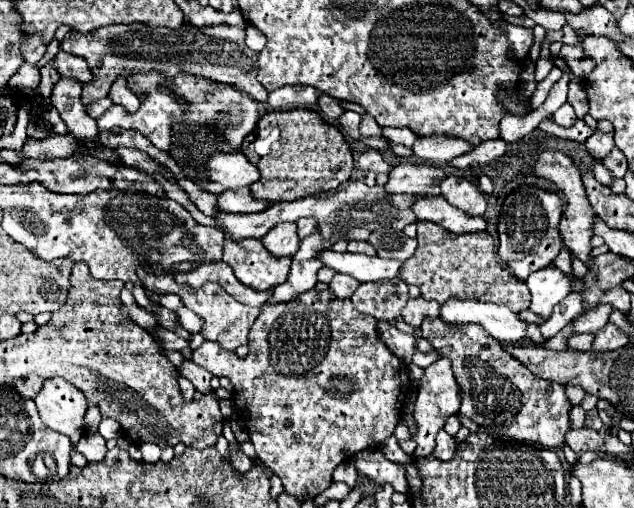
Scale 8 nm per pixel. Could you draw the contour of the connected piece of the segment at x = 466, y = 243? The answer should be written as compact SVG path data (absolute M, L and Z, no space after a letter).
M432 221L418 223L418 249L416 253L402 265L398 277L416 285L422 291L422 297L428 301L446 301L448 297L476 297L478 301L490 301L496 305L506 305L514 313L528 309L530 291L526 283L518 279L508 279L510 273L506 265L496 259L494 239L488 231L476 233L448 233L442 225Z

